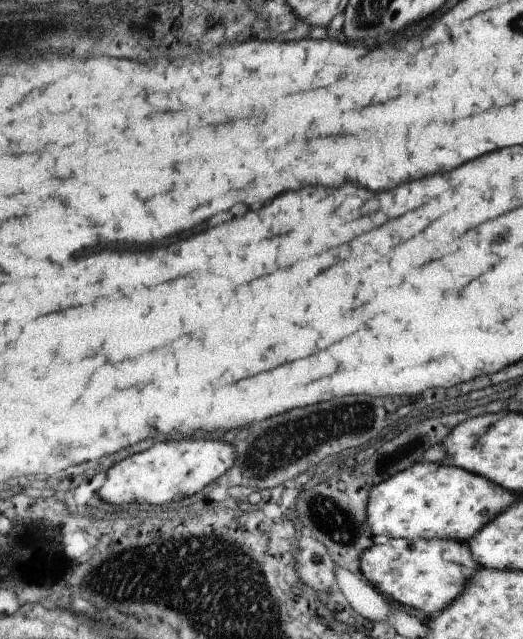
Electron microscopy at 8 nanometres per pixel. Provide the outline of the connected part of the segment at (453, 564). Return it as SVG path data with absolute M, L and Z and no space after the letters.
M392 538L386 543L373 545L368 551L364 552L362 555L361 561L361 570L362 573L366 576L366 579L371 581L371 585L378 587L381 591L380 593L384 595L390 595L396 603L404 605L404 607L414 607L422 613L432 613L433 611L442 611L444 608L447 608L451 603L454 603L455 599L458 599L458 596L461 594L469 579L481 568L481 565L473 558L473 553L470 551L470 547L466 542L461 542L460 540L452 539L434 539L426 541L426 539L418 539L418 541L406 541L406 539L396 539Z

